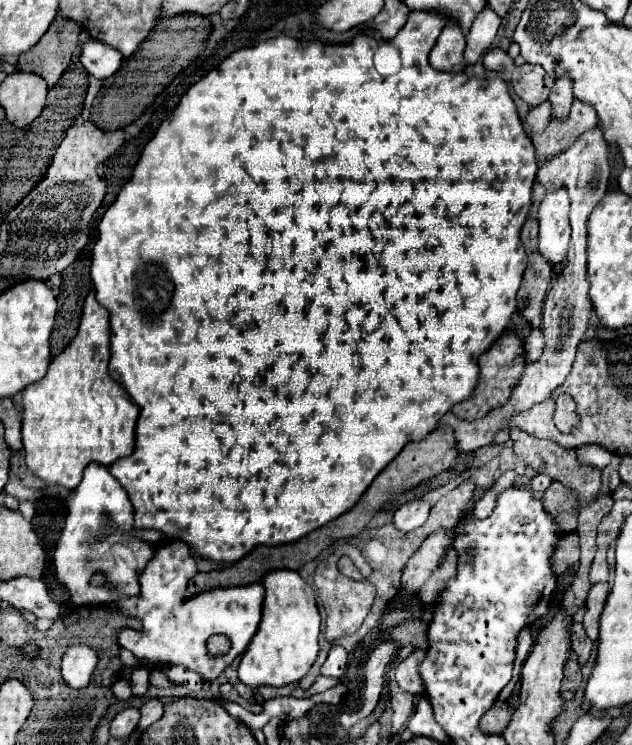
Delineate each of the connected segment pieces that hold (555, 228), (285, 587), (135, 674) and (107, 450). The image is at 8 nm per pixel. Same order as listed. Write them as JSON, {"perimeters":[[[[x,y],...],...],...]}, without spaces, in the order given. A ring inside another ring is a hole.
{"perimeters":[[[[564,188],[556,192],[548,192],[540,204],[538,252],[544,256],[544,260],[550,266],[564,262],[568,252],[568,242],[570,242],[568,208],[570,208],[570,198]]],[[[276,570],[264,578],[266,598],[262,608],[262,622],[252,638],[248,650],[242,656],[238,678],[248,688],[272,686],[282,688],[286,684],[298,684],[318,656],[320,614],[314,598],[314,590],[298,572]]],[[[146,666],[132,671],[130,678],[132,696],[141,697],[146,695],[147,690],[150,687],[149,674],[150,670]]],[[[94,292],[84,302],[82,320],[76,338],[70,346],[56,356],[48,372],[36,384],[30,384],[22,392],[24,412],[22,412],[22,444],[24,444],[24,460],[28,470],[34,476],[44,480],[48,486],[64,486],[74,490],[84,474],[84,468],[92,462],[110,466],[118,458],[130,456],[134,450],[134,424],[138,418],[138,406],[132,402],[128,392],[110,378],[108,374],[108,360],[110,360],[110,322],[108,310],[100,306],[94,298]]]]}

